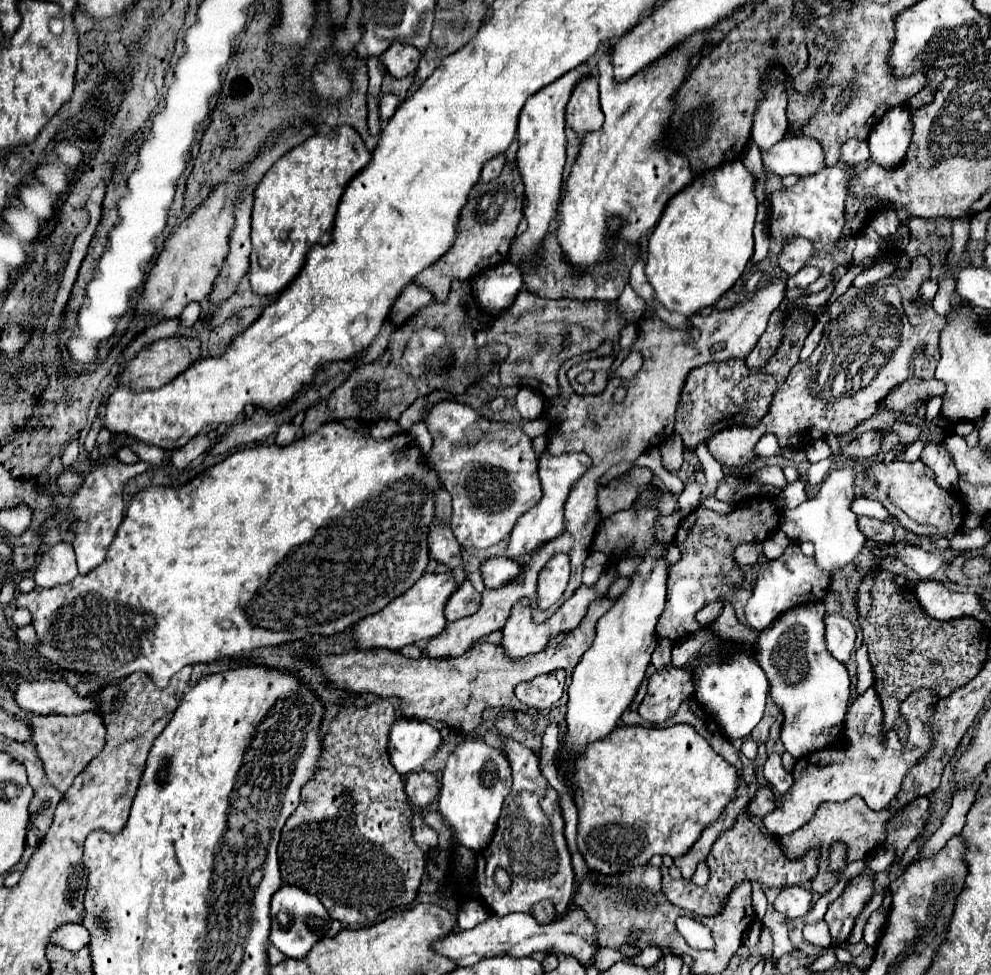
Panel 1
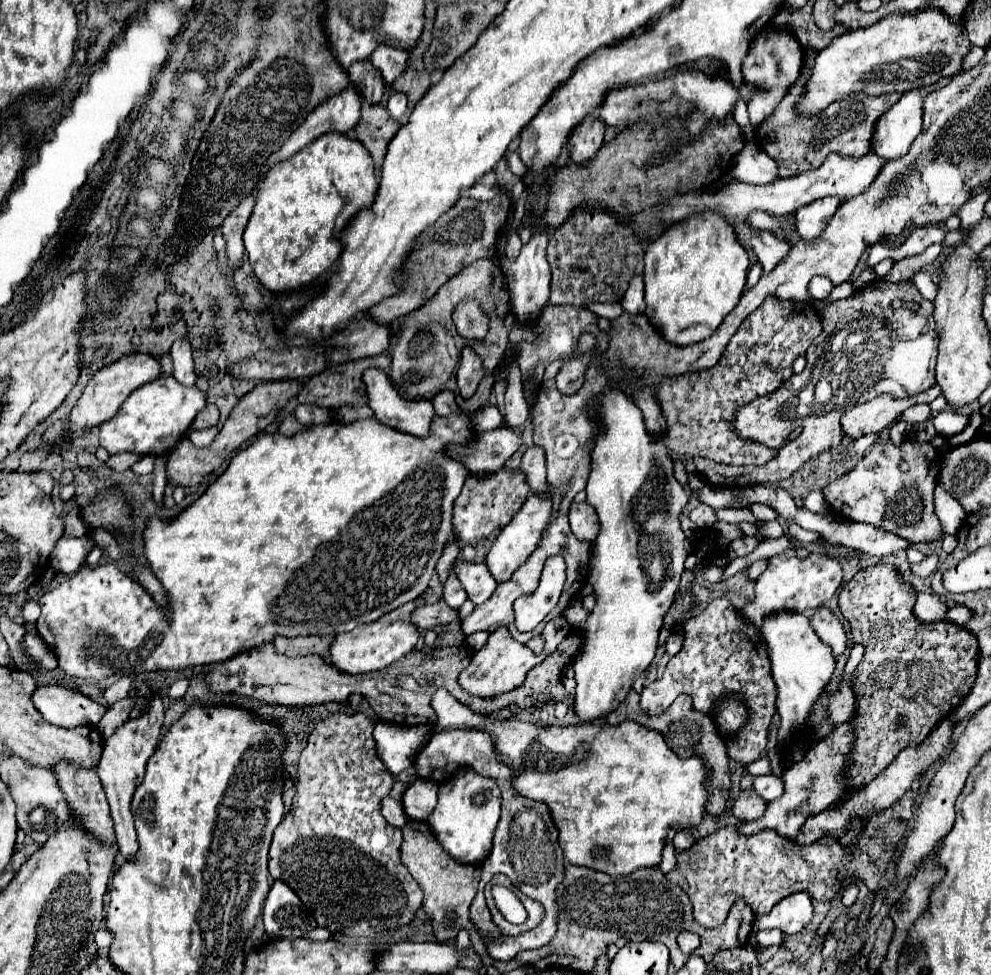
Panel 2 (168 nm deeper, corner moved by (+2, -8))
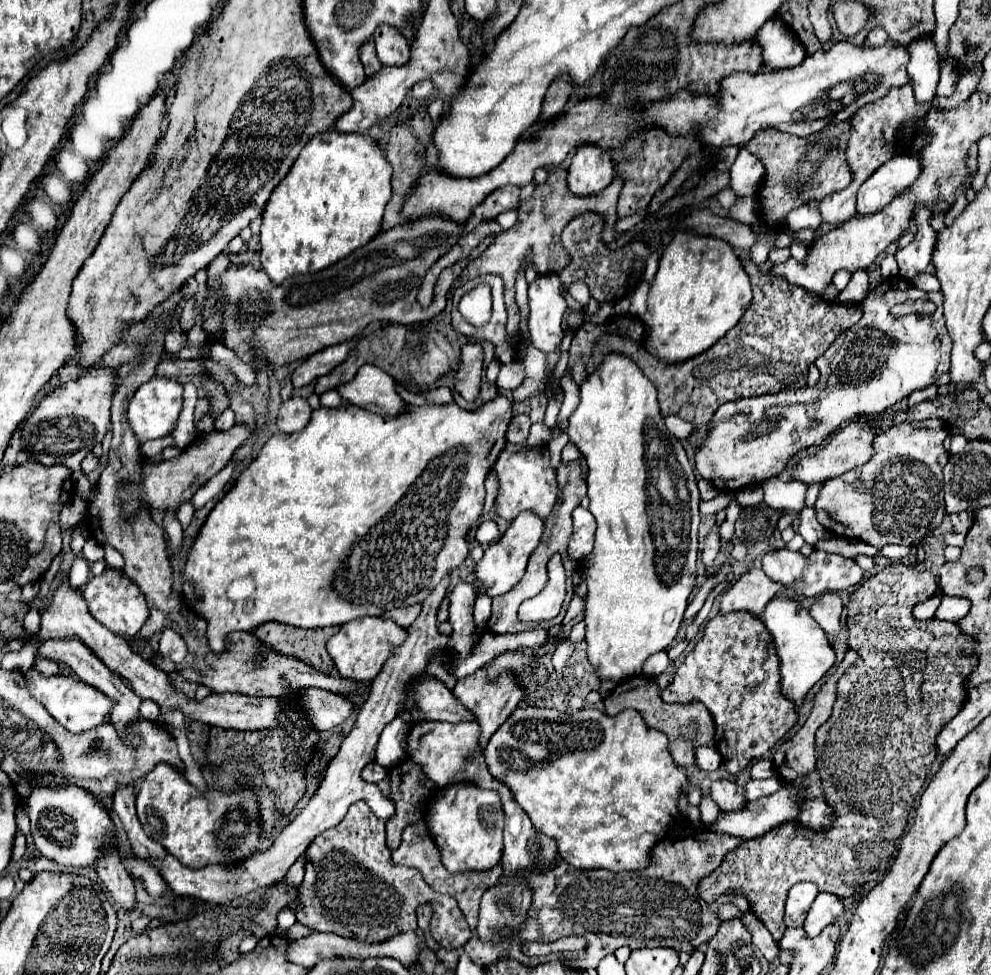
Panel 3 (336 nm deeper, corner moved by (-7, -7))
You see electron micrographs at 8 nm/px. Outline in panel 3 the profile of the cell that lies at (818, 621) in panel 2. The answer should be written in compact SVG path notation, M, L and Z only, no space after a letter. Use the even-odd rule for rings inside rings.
M827 592L815 600L815 604L811 606L811 616L825 630L827 636L835 638L841 632L841 624L839 624L841 610L843 610L843 604L839 594Z

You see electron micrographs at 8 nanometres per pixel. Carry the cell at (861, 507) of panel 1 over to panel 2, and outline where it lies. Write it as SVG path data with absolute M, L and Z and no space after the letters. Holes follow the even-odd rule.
M812 491L812 493L808 493L802 501L804 501L804 507L806 507L808 511L814 511L814 513L826 511L826 513L828 513L828 503L826 503L822 491Z

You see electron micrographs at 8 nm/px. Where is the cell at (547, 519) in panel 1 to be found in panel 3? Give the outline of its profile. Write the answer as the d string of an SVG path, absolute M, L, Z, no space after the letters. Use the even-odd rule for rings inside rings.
M523 512L509 524L509 528L501 536L501 540L491 544L485 550L483 560L477 562L477 566L475 566L475 576L483 582L489 596L505 594L521 580L523 568L527 566L531 552L539 546L541 536L543 536L543 518L539 518L537 514L531 514L531 512Z

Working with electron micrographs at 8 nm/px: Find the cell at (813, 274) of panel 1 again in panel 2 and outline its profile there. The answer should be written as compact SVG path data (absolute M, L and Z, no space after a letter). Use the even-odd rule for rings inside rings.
M814 277L814 279L810 281L808 291L810 291L810 295L812 295L814 299L826 299L826 297L830 295L832 287L834 287L834 285L830 283L830 279L826 279L826 277Z

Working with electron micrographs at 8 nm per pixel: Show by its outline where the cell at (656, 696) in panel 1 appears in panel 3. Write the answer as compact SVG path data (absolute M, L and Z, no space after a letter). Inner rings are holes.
M731 612L731 614L717 614L711 618L703 630L701 640L695 648L685 656L683 664L677 668L673 682L661 692L663 702L689 702L699 700L707 706L707 710L715 718L715 748L723 756L725 768L739 776L753 760L759 760L767 754L777 740L785 736L787 730L793 728L797 722L795 704L781 694L779 684L779 658L775 652L773 638L761 618L747 614L747 612Z

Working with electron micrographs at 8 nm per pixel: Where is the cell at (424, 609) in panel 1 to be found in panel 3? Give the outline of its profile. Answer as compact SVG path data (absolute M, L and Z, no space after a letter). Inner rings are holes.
M367 616L343 624L341 630L327 642L327 652L343 678L373 680L379 674L379 668L383 668L383 662L391 658L391 650L403 644L403 638L407 638L407 630L403 626L391 622L389 618Z

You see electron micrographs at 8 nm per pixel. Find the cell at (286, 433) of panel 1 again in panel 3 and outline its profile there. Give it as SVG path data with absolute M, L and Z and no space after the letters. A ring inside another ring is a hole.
M291 398L281 404L277 414L277 426L285 434L301 432L311 418L311 406L305 398Z

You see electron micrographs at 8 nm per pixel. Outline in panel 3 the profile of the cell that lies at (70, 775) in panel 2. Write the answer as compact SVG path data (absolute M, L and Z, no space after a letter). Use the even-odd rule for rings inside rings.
M107 850L107 858L99 858L93 868L97 876L105 882L107 890L113 894L117 904L121 904L123 908L135 908L133 880L121 862L119 850Z

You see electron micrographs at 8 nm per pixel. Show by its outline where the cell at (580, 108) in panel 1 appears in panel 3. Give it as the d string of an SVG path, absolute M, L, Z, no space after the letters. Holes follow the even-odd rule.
M583 144L575 150L569 166L569 188L577 196L601 192L615 176L615 168L607 152L599 146Z

